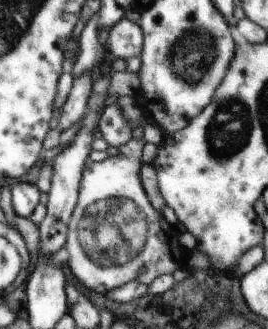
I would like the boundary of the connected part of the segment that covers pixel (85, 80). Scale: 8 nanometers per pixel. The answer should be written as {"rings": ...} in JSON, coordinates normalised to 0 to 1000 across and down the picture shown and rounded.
{"rings":[[[340,210],[310,219],[295,237],[272,240],[272,261],[257,280],[257,292],[231,322],[231,340],[209,374],[220,395],[250,395],[302,359],[325,334],[325,304],[340,286]]]}

